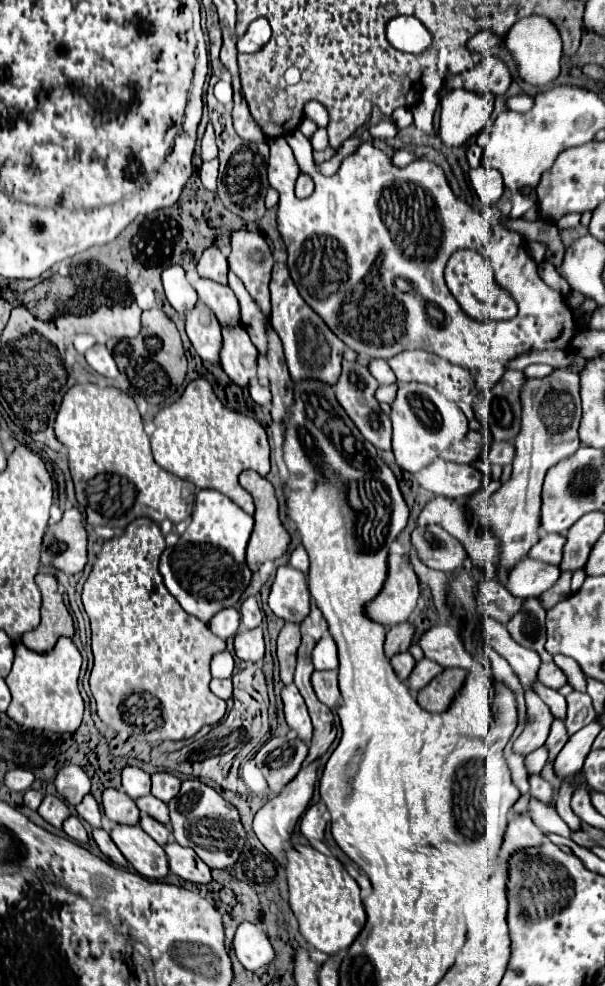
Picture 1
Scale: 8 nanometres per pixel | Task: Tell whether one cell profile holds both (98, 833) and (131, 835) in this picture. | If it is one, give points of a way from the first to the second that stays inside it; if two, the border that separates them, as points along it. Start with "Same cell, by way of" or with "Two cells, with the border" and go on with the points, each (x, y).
Two cells, with the border (109, 830), (113, 842), (121, 851), (121, 854), (123, 854), (123, 856), (128, 860), (128, 863)

